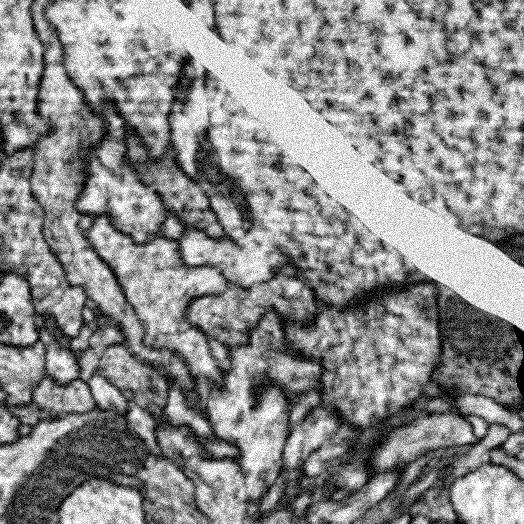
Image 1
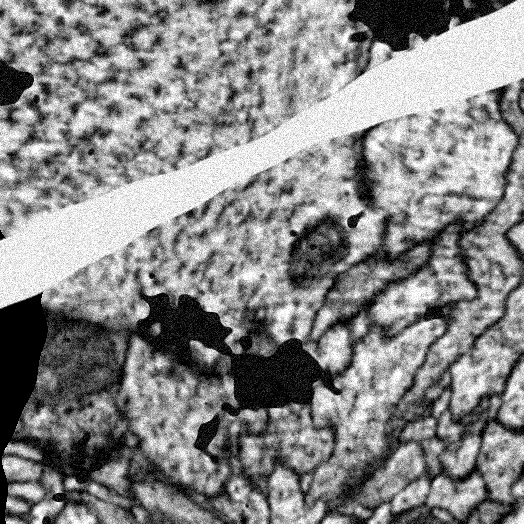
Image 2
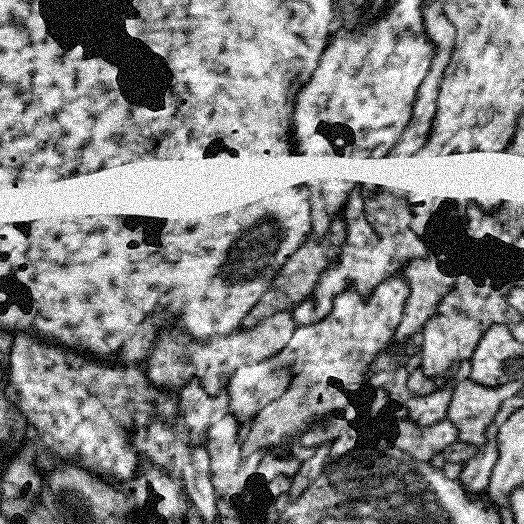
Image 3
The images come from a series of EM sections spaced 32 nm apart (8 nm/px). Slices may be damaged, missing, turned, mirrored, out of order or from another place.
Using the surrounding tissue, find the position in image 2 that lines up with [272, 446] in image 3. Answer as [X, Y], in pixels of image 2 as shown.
[334, 504]

